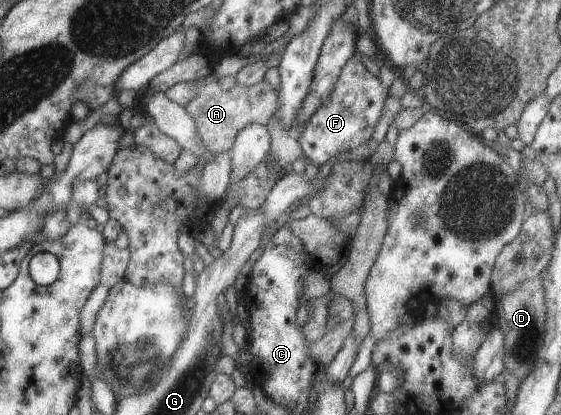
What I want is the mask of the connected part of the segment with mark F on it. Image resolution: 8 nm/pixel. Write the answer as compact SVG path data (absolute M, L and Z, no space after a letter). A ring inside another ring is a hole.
M353 54L347 58L329 100L309 118L297 138L303 154L314 168L324 164L335 154L350 152L371 139L373 128L381 116L388 90L385 90L378 77L369 74L361 58L360 54Z

